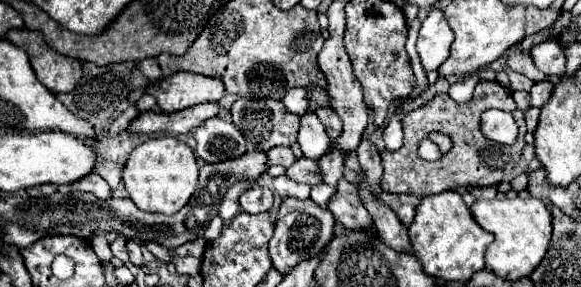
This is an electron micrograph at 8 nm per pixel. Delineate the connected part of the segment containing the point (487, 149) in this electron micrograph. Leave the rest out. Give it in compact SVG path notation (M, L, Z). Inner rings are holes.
M480 81L474 89L474 95L470 103L458 105L452 101L446 93L436 95L426 105L410 111L402 119L404 127L404 145L398 151L384 151L382 153L382 191L386 193L412 193L416 197L426 197L430 193L440 193L448 189L458 187L486 187L486 185L498 185L510 171L514 169L514 161L518 163L520 151L526 145L526 125L524 125L524 113L516 111L512 93L504 89L496 81ZM488 109L502 109L510 111L516 117L518 123L518 139L514 145L500 145L494 141L488 141L480 131L480 115ZM430 133L444 133L452 139L452 149L444 153L438 161L430 163L424 161L418 155L418 145L422 139L426 139Z

